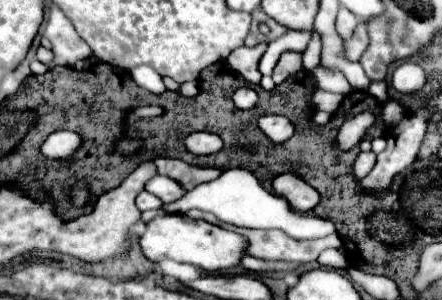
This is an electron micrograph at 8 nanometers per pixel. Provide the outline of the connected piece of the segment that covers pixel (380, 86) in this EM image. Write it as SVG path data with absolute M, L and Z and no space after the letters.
M385 80L372 82L367 92L381 103L385 103L389 99L388 87Z

